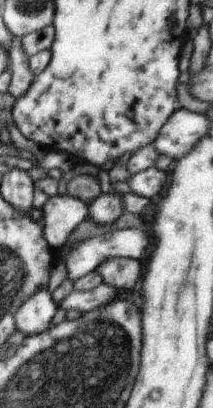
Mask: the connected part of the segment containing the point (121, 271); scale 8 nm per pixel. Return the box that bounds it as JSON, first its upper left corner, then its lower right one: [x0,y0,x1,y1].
[95,257,141,290]

